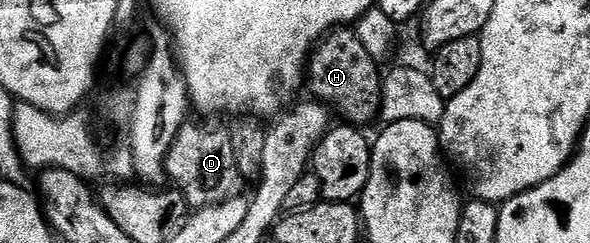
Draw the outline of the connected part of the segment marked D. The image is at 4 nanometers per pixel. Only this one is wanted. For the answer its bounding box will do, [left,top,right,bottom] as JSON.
[167,122,246,209]

